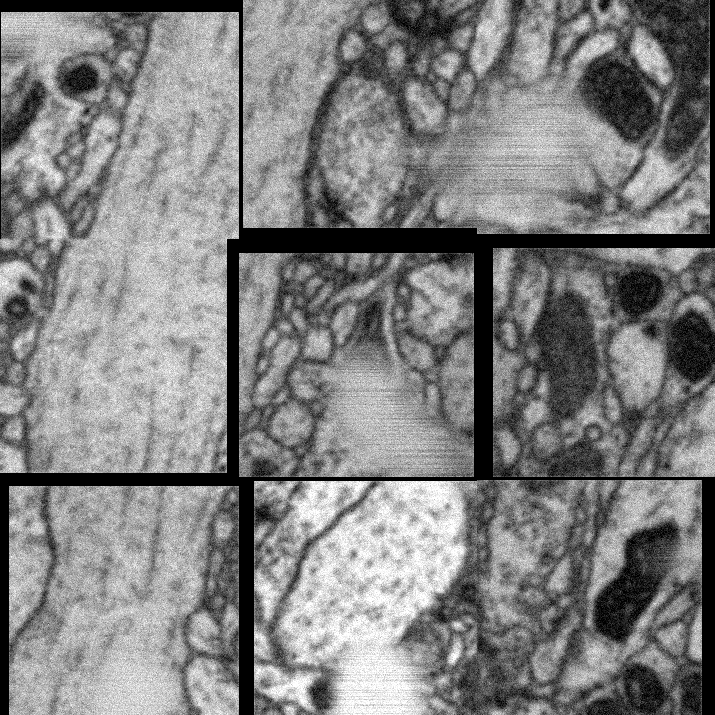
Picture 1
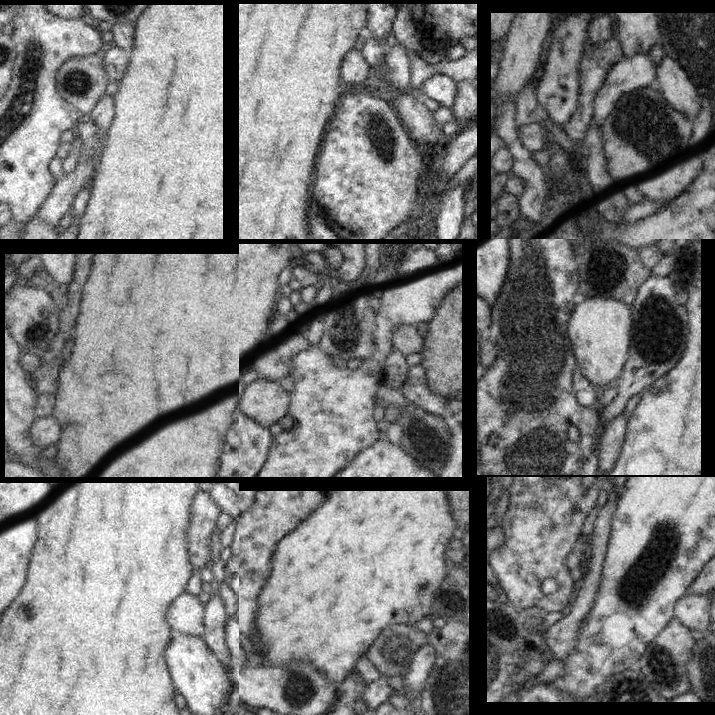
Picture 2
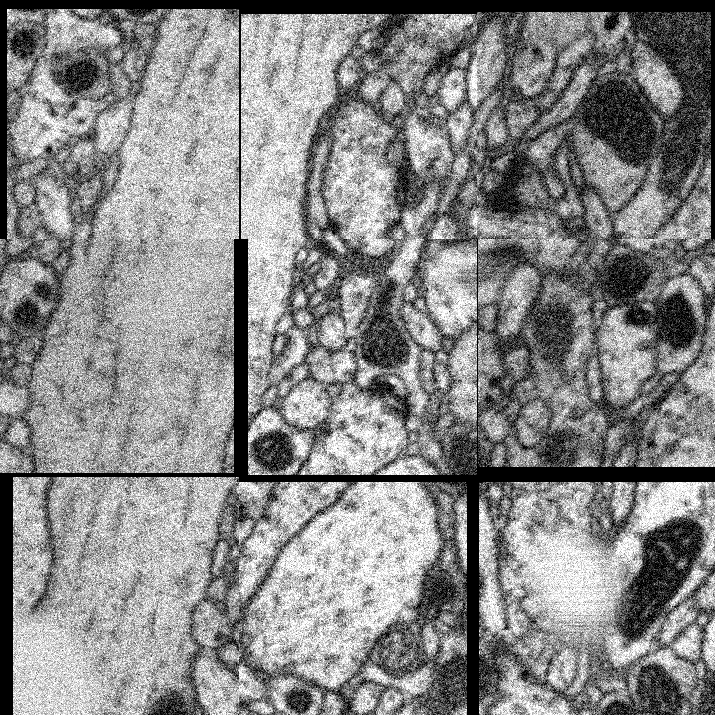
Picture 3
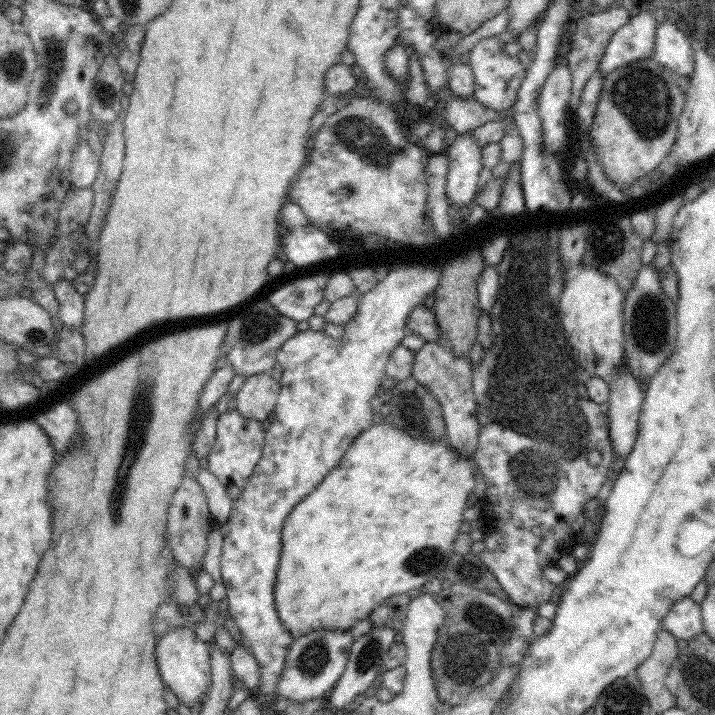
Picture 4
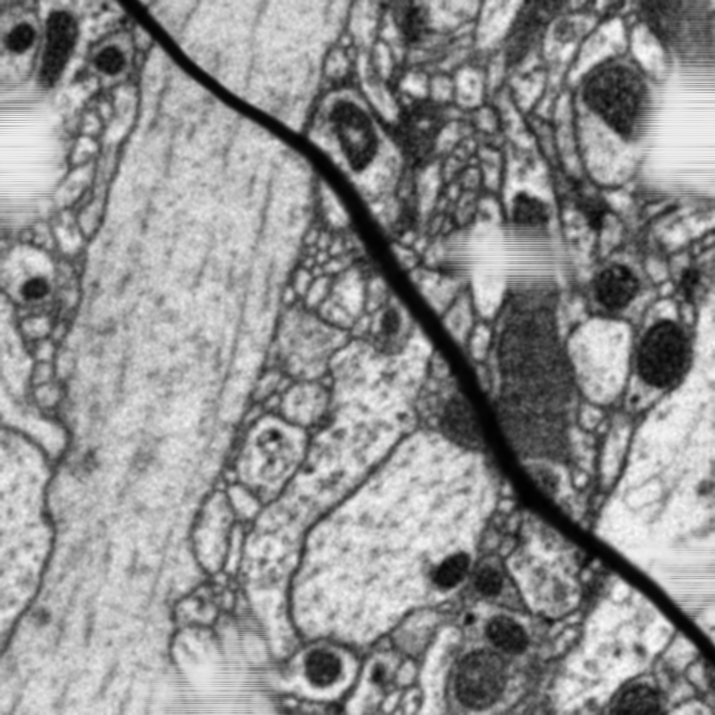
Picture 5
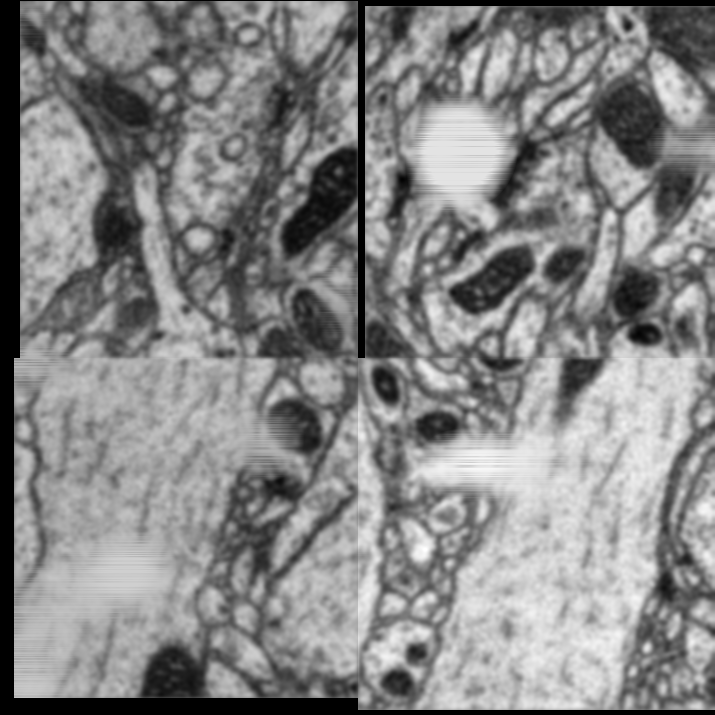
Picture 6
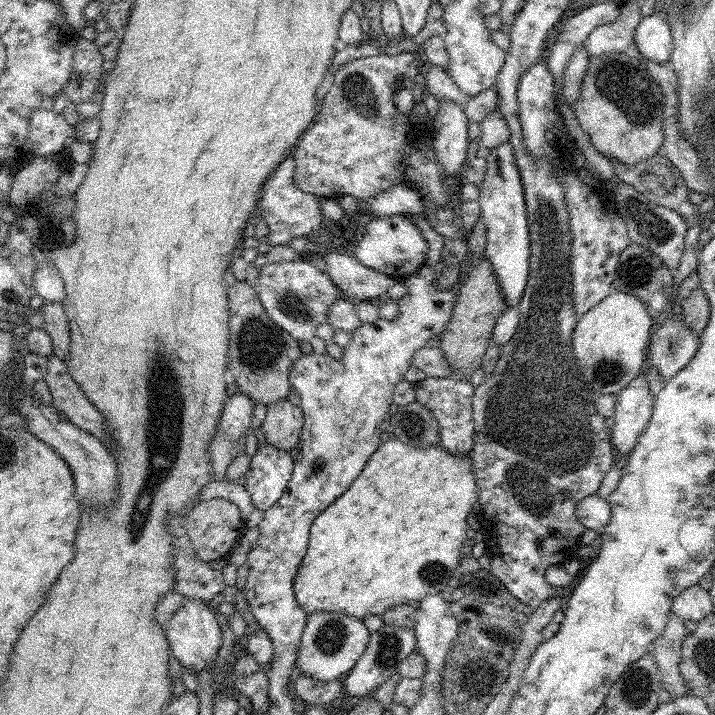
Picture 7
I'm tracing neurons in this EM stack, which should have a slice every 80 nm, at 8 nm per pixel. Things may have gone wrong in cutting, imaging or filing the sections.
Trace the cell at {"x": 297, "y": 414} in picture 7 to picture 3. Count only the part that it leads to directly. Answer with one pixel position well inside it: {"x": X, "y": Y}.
{"x": 308, "y": 406}

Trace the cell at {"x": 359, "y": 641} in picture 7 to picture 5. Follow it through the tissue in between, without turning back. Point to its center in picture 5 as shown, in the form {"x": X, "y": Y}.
{"x": 323, "y": 672}

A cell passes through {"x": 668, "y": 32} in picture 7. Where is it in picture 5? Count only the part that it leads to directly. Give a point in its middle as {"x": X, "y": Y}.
{"x": 647, "y": 49}

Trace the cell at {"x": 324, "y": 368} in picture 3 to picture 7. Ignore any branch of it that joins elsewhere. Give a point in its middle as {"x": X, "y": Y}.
{"x": 260, "y": 368}

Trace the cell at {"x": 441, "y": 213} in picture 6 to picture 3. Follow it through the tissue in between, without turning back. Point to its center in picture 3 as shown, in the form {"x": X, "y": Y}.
{"x": 386, "y": 347}

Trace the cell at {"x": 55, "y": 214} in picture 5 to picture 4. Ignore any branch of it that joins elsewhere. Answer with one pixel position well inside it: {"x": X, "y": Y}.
{"x": 72, "y": 304}

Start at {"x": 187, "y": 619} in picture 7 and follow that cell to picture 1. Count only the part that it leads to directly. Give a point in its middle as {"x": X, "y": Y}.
{"x": 212, "y": 690}

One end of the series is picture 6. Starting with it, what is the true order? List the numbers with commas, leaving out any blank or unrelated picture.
6, 3, 1, 2, 5, 4, 7

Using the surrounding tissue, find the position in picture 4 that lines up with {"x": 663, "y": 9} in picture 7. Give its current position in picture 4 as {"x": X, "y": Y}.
{"x": 680, "y": 6}

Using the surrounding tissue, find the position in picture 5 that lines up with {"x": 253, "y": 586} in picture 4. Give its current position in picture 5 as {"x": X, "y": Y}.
{"x": 273, "y": 580}

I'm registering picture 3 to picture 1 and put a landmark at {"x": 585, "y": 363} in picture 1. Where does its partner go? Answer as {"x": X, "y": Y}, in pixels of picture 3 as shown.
{"x": 569, "y": 344}

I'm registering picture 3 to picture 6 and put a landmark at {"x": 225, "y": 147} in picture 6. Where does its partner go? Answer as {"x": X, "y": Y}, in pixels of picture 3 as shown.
{"x": 555, "y": 510}

